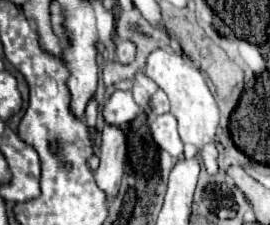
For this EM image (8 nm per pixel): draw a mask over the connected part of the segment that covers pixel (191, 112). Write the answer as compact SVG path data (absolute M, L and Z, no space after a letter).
M157 49L149 55L145 65L145 75L151 77L169 97L171 113L179 123L179 135L185 145L195 145L201 157L201 163L209 175L219 173L217 165L217 147L215 147L215 131L219 125L219 107L205 83L203 73L191 65L189 59L175 55L169 49Z

